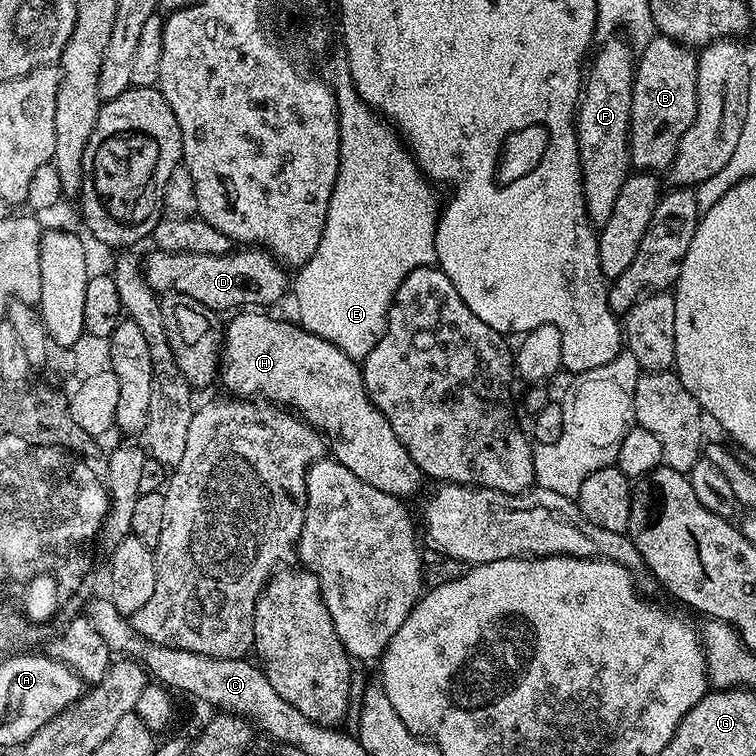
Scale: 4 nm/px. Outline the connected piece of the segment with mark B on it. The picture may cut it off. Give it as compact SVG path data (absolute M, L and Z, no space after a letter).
M657 35L643 45L638 61L634 66L634 79L632 81L632 109L630 110L630 161L633 169L653 174L667 173L671 168L678 142L682 142L682 134L690 130L694 122L694 114L698 106L698 70L696 62L697 53L693 49L685 48L677 40L670 40L666 36Z

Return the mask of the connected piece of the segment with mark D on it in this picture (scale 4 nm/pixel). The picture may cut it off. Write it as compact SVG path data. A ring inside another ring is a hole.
M256 246L223 252L221 256L152 250L148 257L143 257L142 269L144 280L157 294L186 294L218 314L224 314L227 308L240 310L245 306L276 304L283 298L284 291L290 288L289 273L281 267L275 256Z

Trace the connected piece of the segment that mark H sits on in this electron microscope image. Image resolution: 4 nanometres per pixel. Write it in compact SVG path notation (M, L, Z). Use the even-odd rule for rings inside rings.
M240 310L233 315L236 317L229 324L227 321L218 369L219 383L224 383L232 391L229 393L233 397L263 398L285 410L291 410L305 424L311 424L326 437L331 455L339 464L346 466L350 474L358 474L358 478L374 486L374 490L382 490L397 498L414 495L419 490L420 483L425 483L426 477L414 458L410 458L406 446L398 442L398 434L394 434L388 419L368 397L361 365L351 360L332 341L320 338L318 334L310 334L291 319L275 320L264 312L267 311Z

